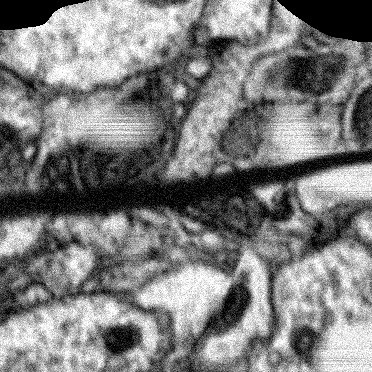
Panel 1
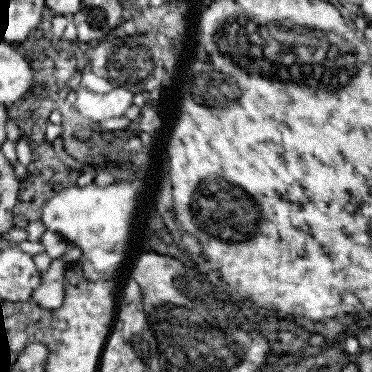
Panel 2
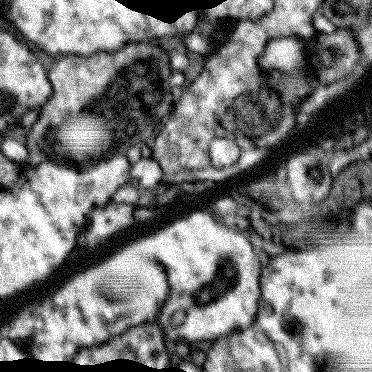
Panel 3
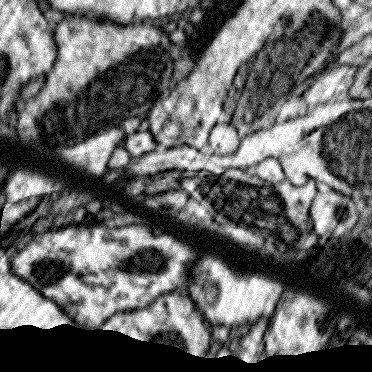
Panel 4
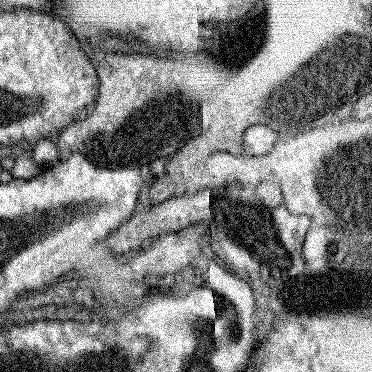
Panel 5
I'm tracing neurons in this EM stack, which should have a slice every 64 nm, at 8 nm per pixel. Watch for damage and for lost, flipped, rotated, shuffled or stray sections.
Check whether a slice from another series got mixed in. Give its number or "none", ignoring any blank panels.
2

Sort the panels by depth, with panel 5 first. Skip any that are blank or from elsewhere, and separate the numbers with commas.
5, 4, 3, 1

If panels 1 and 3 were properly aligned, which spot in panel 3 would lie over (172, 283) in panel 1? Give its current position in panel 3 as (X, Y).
(180, 235)

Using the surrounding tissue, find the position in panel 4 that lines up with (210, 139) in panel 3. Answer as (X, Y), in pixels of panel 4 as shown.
(210, 124)

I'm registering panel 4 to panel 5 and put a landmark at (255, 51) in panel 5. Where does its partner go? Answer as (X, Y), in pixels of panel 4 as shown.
(217, 32)

